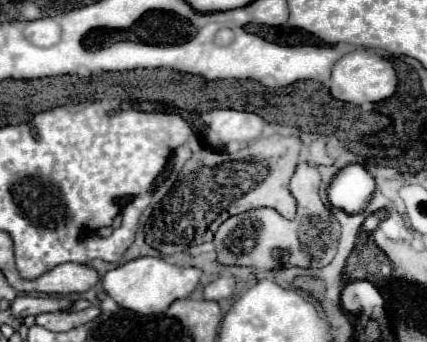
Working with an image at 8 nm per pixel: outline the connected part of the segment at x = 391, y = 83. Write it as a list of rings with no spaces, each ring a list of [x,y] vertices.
[[[355,49],[341,57],[331,75],[331,95],[339,101],[347,101],[353,105],[361,105],[367,97],[367,101],[383,101],[391,97],[397,89],[397,71],[389,59],[383,55],[371,51],[371,49]]]

